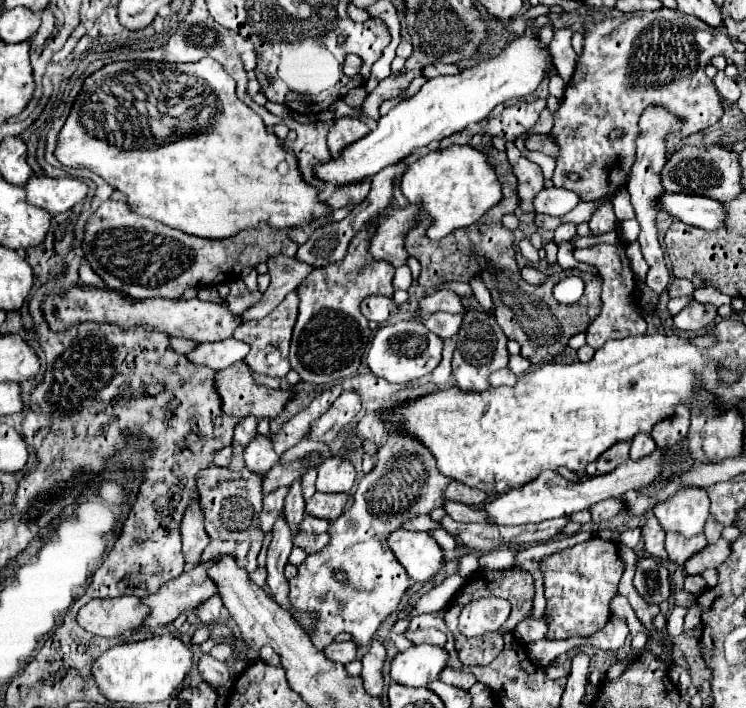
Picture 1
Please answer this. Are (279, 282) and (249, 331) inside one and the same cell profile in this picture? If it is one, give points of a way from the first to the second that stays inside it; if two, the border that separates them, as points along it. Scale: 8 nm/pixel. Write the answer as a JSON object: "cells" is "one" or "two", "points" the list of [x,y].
{"cells":"two","points":[[241,323],[259,320],[268,316],[290,292],[296,291]]}

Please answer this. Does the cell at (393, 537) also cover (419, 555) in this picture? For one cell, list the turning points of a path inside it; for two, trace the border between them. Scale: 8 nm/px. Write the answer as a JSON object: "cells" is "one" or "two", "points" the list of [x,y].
{"cells":"one","points":[[393,544]]}

